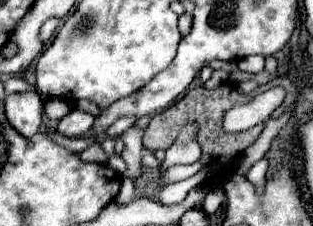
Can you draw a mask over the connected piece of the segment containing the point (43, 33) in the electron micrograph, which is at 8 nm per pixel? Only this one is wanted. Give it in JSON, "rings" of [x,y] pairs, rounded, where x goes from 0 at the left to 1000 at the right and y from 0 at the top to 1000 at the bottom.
{"rings":[[[153,84],[153,93],[134,111],[134,128],[128,128],[128,181],[134,181],[134,190],[153,190],[153,181],[173,164],[173,137],[179,137],[185,111],[192,111],[192,84]]]}

